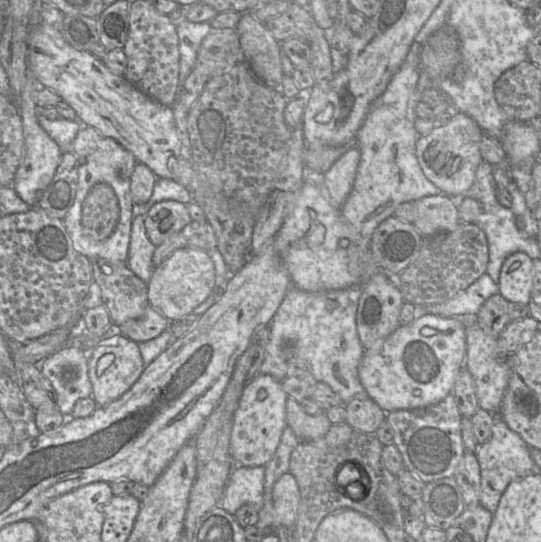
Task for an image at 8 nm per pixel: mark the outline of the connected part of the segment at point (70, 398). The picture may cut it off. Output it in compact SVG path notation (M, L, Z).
M66 345L41 362L40 370L56 392L56 406L70 417L75 403L92 396L88 352Z

